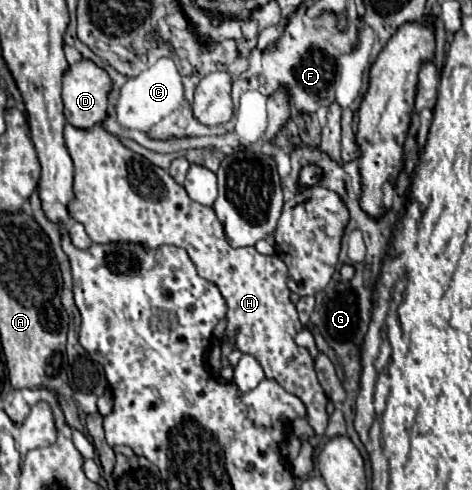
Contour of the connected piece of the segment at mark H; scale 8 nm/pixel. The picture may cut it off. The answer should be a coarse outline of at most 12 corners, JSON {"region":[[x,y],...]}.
{"region":[[100,125],[64,129],[92,243],[176,245],[226,333],[324,435],[328,397],[278,255]]}

